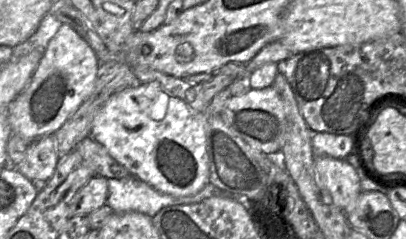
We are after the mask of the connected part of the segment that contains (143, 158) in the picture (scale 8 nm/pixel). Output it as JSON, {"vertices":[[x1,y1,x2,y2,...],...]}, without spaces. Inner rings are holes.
{"vertices":[[158,82,126,87,105,103,93,121,90,137,102,144,132,176,159,192,176,197,191,196,209,183,208,115,221,115,230,98,229,89,224,89,208,104,207,112,198,112]]}

